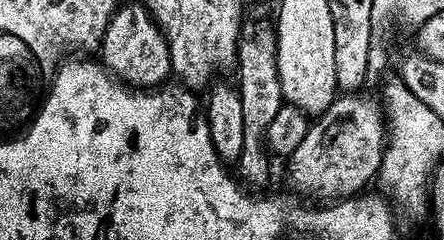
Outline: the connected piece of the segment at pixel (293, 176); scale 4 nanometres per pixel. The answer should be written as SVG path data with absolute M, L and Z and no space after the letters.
M367 91L344 92L336 96L334 103L324 113L318 114L308 124L305 140L297 146L297 151L293 151L291 156L286 158L287 177L296 189L292 190L307 199L342 199L358 195L370 186L367 185L370 181L372 184L378 178L386 145L387 127L380 98L370 97Z

